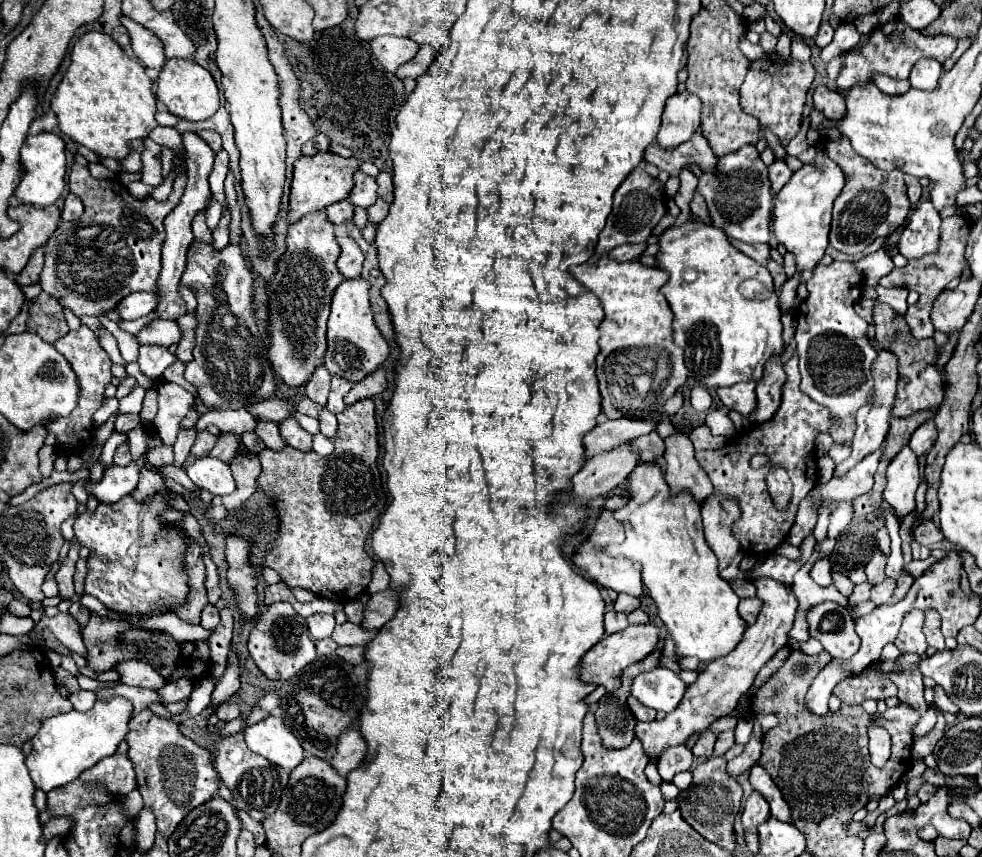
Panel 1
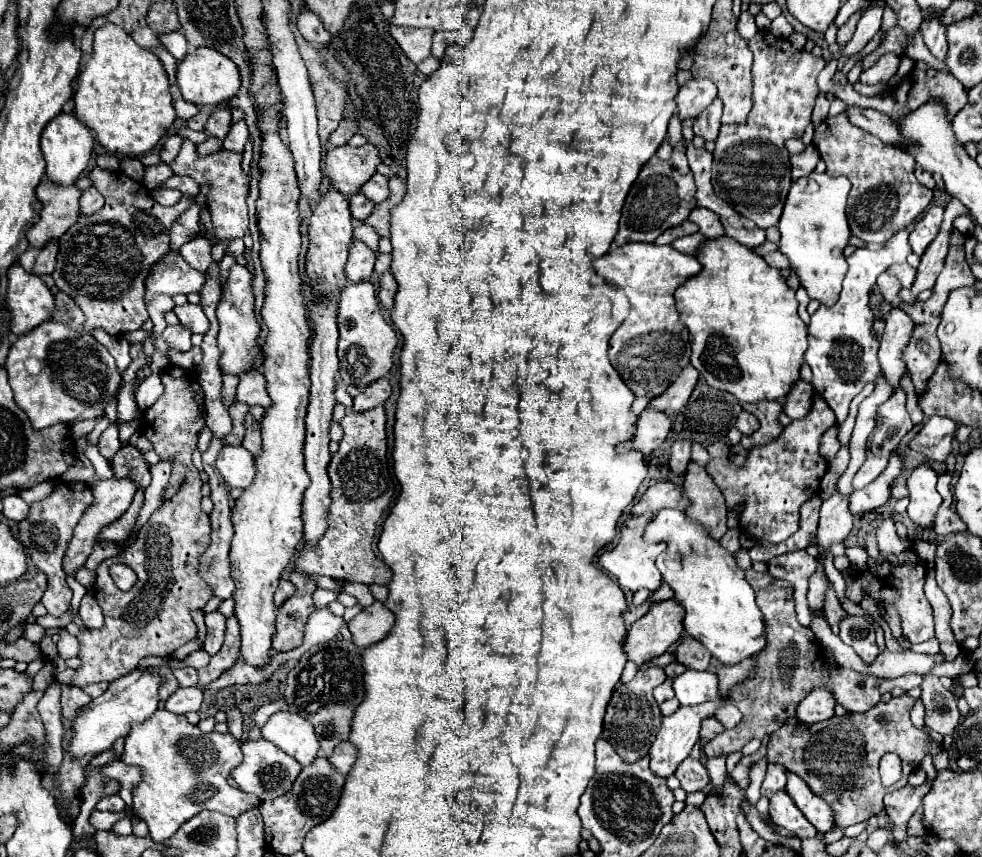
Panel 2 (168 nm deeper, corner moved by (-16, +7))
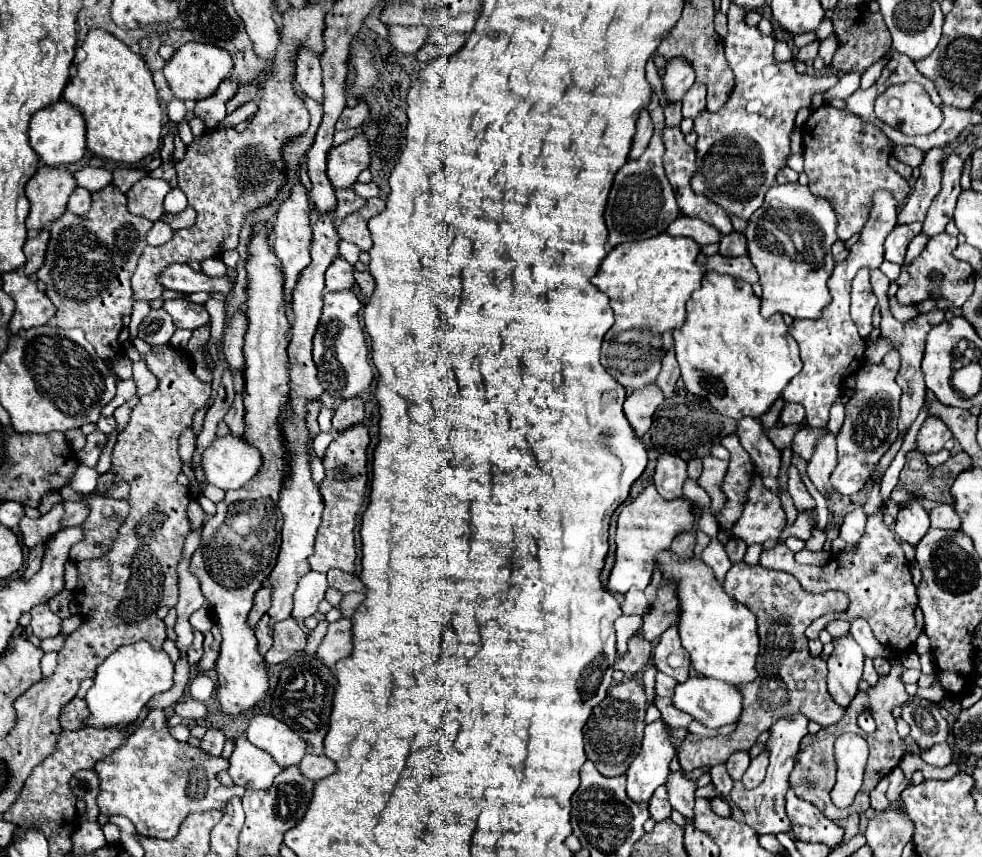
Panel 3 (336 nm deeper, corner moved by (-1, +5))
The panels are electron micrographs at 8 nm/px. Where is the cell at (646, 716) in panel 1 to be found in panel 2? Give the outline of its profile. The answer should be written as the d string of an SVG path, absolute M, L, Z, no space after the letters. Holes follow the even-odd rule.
M666 680L664 684L660 684L658 688L654 688L654 696L656 696L656 702L662 704L664 700L668 698L674 698L674 690L672 690L672 680Z

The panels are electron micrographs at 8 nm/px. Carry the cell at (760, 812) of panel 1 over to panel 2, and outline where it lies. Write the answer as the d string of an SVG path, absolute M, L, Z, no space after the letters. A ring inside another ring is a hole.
M768 762L766 778L762 784L762 794L772 796L772 792L778 792L784 786L786 786L786 768L778 762Z

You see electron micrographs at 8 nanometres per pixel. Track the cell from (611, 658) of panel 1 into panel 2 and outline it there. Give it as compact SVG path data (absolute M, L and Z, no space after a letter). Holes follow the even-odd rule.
M662 600L650 606L650 610L628 630L624 642L626 656L642 666L644 662L664 654L678 642L684 626L684 608L678 600Z

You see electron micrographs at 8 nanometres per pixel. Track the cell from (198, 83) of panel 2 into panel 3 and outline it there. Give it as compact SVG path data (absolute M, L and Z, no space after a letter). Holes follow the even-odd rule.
M189 42L189 44L183 44L175 54L173 58L165 64L163 68L163 74L167 78L167 84L173 92L175 98L179 100L203 100L203 98L209 98L215 94L217 86L229 78L233 70L233 62L229 58L229 52L225 54L225 50L217 48L217 46L211 46L211 44L199 44L199 42Z

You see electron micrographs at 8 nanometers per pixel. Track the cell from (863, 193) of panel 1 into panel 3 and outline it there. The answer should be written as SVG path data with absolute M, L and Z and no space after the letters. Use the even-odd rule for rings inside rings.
M825 104L811 112L809 120L801 128L801 136L803 136L803 158L805 158L805 174L809 176L809 188L813 194L827 198L829 204L833 206L837 216L837 236L843 242L847 242L855 234L861 234L861 230L865 228L865 222L869 220L869 198L873 198L877 190L889 190L897 198L897 204L903 204L907 200L911 188L907 180L889 166L889 138L885 138L885 134L881 134L877 126L865 124L861 122L861 118Z

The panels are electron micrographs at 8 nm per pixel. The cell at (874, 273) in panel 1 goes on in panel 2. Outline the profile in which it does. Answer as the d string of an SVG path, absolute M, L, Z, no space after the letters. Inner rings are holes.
M908 262L904 264L894 264L894 268L888 270L892 276L896 276L904 288L912 288L914 278L916 278L916 268L912 268Z

